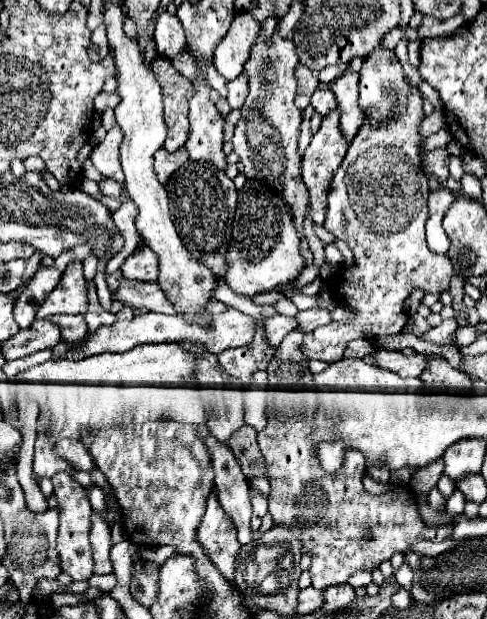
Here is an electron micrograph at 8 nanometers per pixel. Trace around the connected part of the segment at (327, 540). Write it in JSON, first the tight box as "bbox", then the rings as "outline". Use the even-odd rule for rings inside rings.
{"bbox":[258,330,452,589],"outline":[[[302,330],[290,332],[282,340],[282,344],[276,348],[276,352],[274,352],[274,356],[266,368],[270,388],[292,388],[292,390],[268,390],[268,426],[262,432],[258,432],[258,446],[260,446],[262,456],[266,460],[266,472],[268,472],[266,476],[270,480],[268,512],[272,514],[274,524],[288,524],[288,526],[296,526],[300,530],[306,528],[306,538],[302,538],[302,544],[304,544],[304,550],[312,552],[312,566],[310,566],[312,586],[316,589],[325,589],[330,585],[348,582],[350,574],[356,570],[374,570],[370,566],[370,562],[374,562],[378,566],[380,562],[390,560],[396,552],[408,554],[416,542],[450,540],[452,528],[450,526],[434,528],[434,536],[428,538],[428,536],[424,536],[426,526],[422,524],[422,518],[420,518],[416,504],[414,504],[414,496],[410,492],[394,490],[394,492],[380,494],[380,496],[368,494],[362,486],[362,476],[366,474],[366,458],[362,452],[358,452],[354,448],[348,448],[344,452],[342,468],[336,474],[324,472],[324,468],[320,466],[316,448],[318,448],[318,442],[334,440],[336,436],[328,424],[328,420],[332,416],[320,404],[318,390],[312,390],[314,378],[312,378],[312,372],[308,370],[304,352],[300,350],[304,334],[306,332],[302,332]],[[298,388],[308,388],[312,392],[298,390]],[[368,530],[374,536],[372,540],[366,540]]]}

